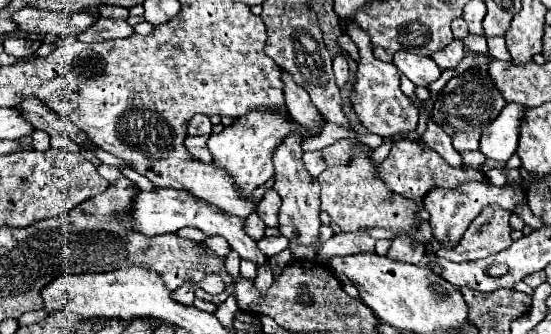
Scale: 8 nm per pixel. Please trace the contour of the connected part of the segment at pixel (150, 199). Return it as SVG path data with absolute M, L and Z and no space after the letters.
M186 189L140 191L138 197L134 199L134 205L132 205L132 211L130 211L130 221L132 221L134 229L138 229L140 233L144 233L148 237L164 235L164 233L176 233L178 229L192 225L192 227L198 227L200 231L204 231L206 235L222 235L222 237L226 237L228 243L230 243L230 247L242 259L250 259L258 267L268 261L266 255L256 247L256 241L252 237L248 237L248 233L244 231L246 219L236 217L236 215L226 215L216 205L210 205L204 199L198 199L196 195L188 193Z

